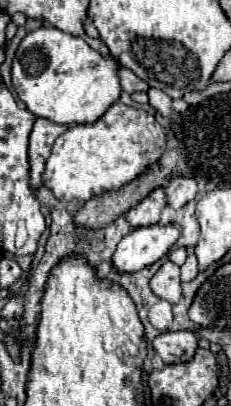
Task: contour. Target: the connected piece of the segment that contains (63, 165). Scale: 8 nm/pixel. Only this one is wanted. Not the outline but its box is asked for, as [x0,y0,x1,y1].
[45,102,166,202]

